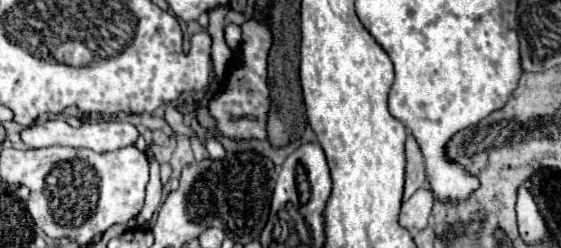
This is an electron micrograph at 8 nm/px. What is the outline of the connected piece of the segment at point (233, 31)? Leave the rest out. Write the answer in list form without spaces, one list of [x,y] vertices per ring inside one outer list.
[[[227,25],[225,29],[225,39],[227,39],[227,45],[231,49],[235,49],[239,43],[241,43],[241,29],[237,25]]]

